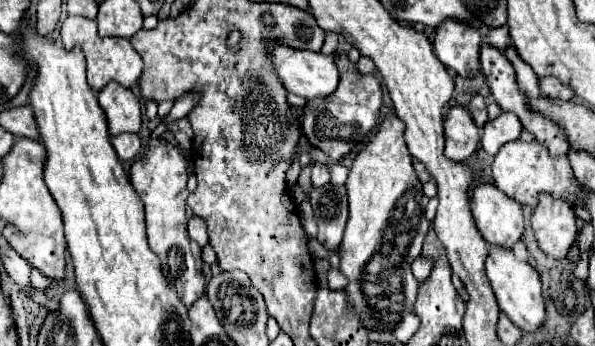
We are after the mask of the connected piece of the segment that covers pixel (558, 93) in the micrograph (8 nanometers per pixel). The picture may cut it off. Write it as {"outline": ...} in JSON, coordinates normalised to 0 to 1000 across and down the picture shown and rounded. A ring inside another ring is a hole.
{"outline":[[[904,225],[904,254],[908,254],[911,277],[921,277],[928,289],[958,289],[965,277],[965,266],[958,266],[958,254],[951,254],[945,237],[938,237],[931,225]]]}

